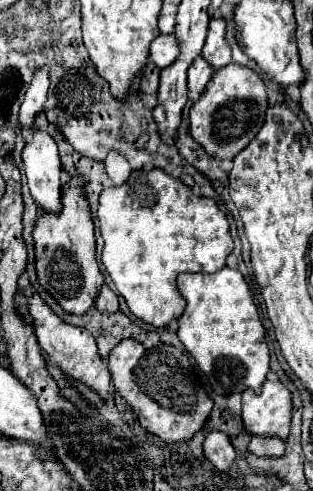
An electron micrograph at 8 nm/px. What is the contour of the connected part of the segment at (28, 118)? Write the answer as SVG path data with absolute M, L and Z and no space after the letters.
M41 67L35 71L33 81L25 93L25 101L21 105L21 113L19 113L19 121L23 127L27 127L29 131L35 129L35 115L43 109L45 101L47 101L47 89L49 89L49 69Z

